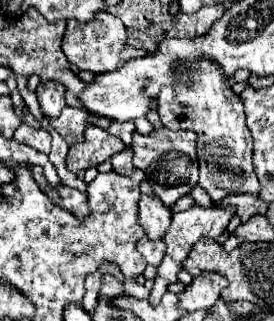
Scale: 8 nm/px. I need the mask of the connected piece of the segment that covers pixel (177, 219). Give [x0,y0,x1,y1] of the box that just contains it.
[148,205,234,305]

